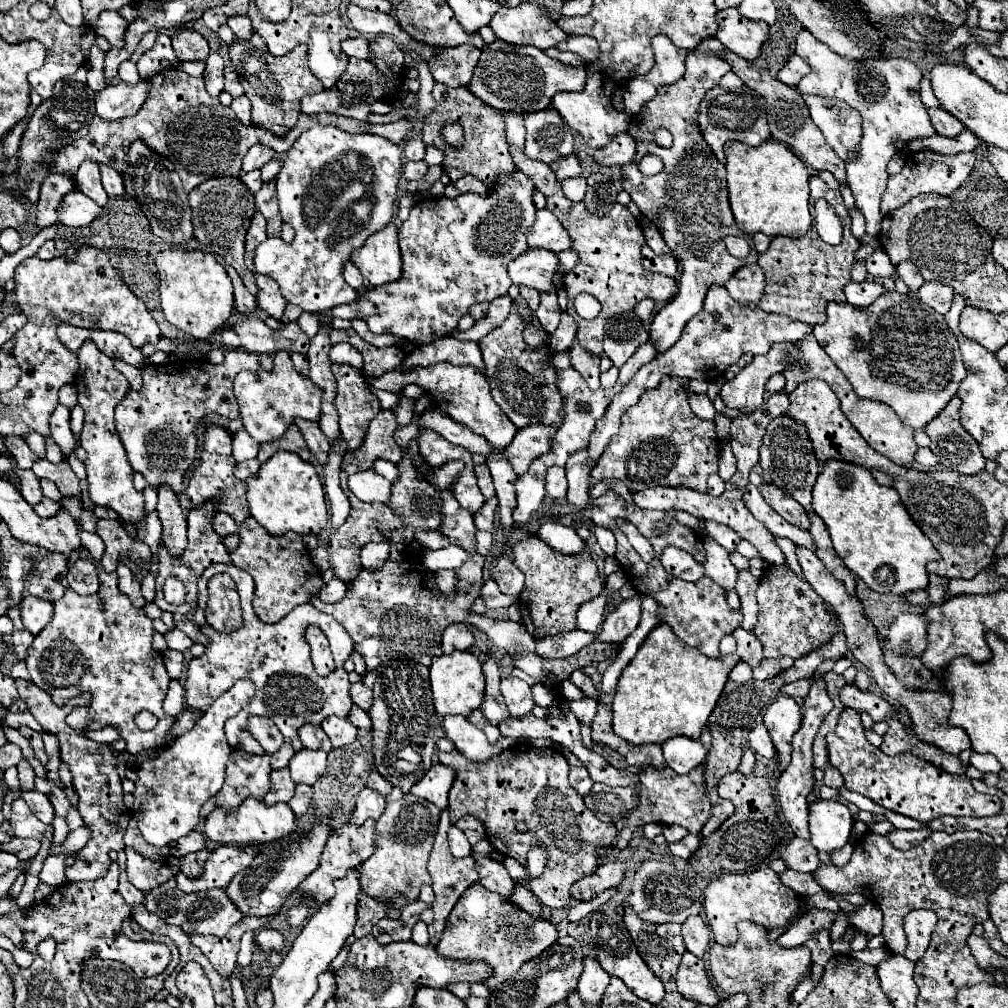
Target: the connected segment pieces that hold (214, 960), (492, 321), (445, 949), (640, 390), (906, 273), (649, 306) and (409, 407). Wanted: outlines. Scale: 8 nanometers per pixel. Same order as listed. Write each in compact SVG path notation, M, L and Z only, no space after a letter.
M242 918L224 938L218 936L200 936L192 934L190 942L202 950L202 954L210 960L210 964L216 968L216 972L224 978L228 978L236 968L236 954L240 948L240 938L244 932L256 932L262 926L268 926L272 918Z
M508 294L498 296L498 300L492 300L492 302L490 302L488 314L486 314L482 320L478 320L472 330L462 332L462 330L456 328L456 332L452 332L452 336L458 338L458 340L472 340L472 342L478 342L478 340L484 338L494 326L498 326L500 322L506 320L506 316L510 314L510 304L512 304L512 298L510 298Z
M482 884L470 886L446 920L444 934L436 950L454 960L482 960L494 968L494 974L484 982L488 988L506 982L520 966L558 940L556 926L550 920L530 920L524 912L518 912L514 904L506 904L506 896L486 892Z
M712 284L712 292L706 294L702 312L686 324L680 340L670 350L658 354L650 364L644 364L640 368L640 372L630 380L630 384L626 384L614 396L606 414L602 416L602 420L598 420L598 424L590 436L590 444L588 444L590 458L594 462L600 458L600 454L604 452L610 438L616 436L616 432L620 428L620 416L626 412L626 408L634 406L640 400L640 396L644 394L644 390L656 388L664 374L668 374L672 378L690 378L690 380L698 378L698 380L712 382L716 378L722 378L726 368L736 364L744 352L766 354L774 342L796 342L796 340L806 338L810 332L812 332L812 326L808 326L804 322L790 320L782 314L768 314L768 312L760 310L756 304L738 304L736 300L732 300L732 296L726 292L724 286Z
M902 262L898 264L898 276L908 284L912 292L918 292L918 288L924 284L924 278L920 276L918 268L912 262Z
M642 300L642 302L634 308L634 312L636 312L644 322L648 322L650 316L652 316L652 312L654 312L654 308L656 308L656 302L654 302L654 300Z
M402 392L398 394L398 398L400 398L400 402L398 402L398 404L392 408L392 414L396 416L398 428L404 428L404 426L408 426L408 424L414 420L414 416L416 416L416 412L414 412L416 400L406 398Z

